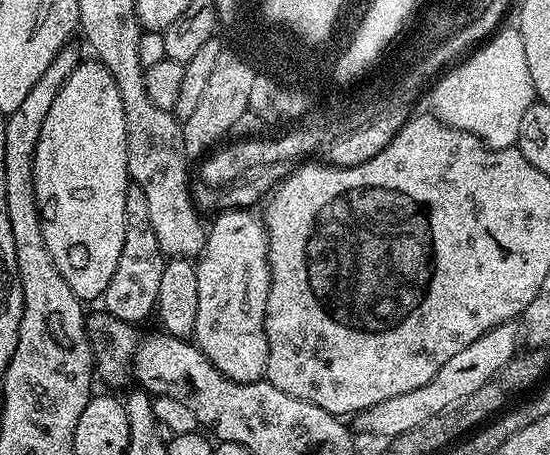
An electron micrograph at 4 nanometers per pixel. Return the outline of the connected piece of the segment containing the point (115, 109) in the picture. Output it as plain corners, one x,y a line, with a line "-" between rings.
79,61
72,76
68,76
68,80
62,85
60,92
56,92
56,100
52,100
52,108
48,112
48,116
44,116
44,128
40,128
40,144
36,144
36,156
34,157
34,187
48,252
52,252
52,260
56,260
56,268
60,268
60,276
64,276
64,280
68,280
68,288
72,288
72,292
76,292
76,296
83,300
101,299
108,288
108,280
112,280
112,272
116,272
116,260
120,260
120,248
124,248
124,224
126,223
124,196
128,187
132,185
128,172
128,156
126,155
124,100
120,100
120,88
116,88
116,80
112,80
112,72
108,72
108,68
103,62
89,61

